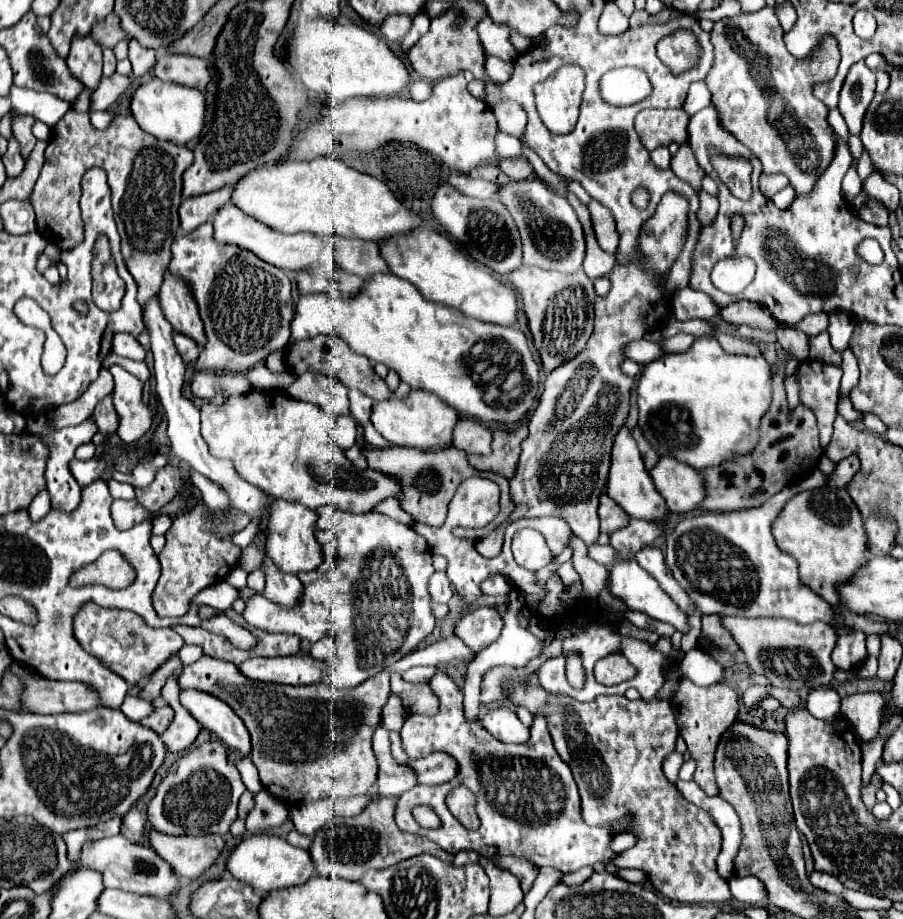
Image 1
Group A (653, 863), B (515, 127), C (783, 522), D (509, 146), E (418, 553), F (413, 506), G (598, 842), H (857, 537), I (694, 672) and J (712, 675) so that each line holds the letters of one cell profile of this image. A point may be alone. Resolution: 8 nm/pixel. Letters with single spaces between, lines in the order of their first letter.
A
B
C H
D
E
F
G
I J

